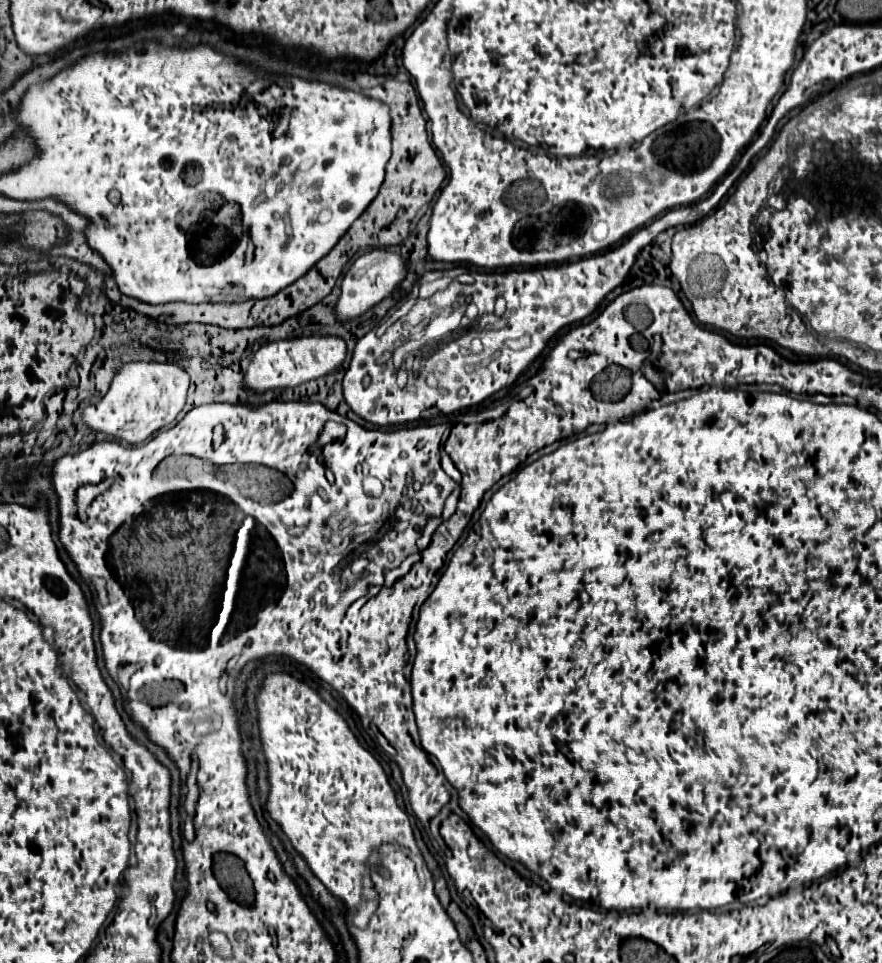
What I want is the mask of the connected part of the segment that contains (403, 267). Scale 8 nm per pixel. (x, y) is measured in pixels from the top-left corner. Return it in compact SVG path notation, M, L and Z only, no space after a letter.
M375 248L363 256L359 256L353 266L347 270L343 282L341 282L341 296L335 304L335 316L337 322L347 322L353 318L363 316L369 308L379 304L383 298L387 298L405 278L409 272L409 264L405 264L405 258L401 258L397 252Z

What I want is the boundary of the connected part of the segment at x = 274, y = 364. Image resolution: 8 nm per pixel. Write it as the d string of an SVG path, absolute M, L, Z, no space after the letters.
M309 336L297 340L277 340L263 344L253 356L247 374L243 378L243 388L253 394L265 394L277 388L295 388L303 382L321 378L333 372L345 360L345 342L337 336Z

